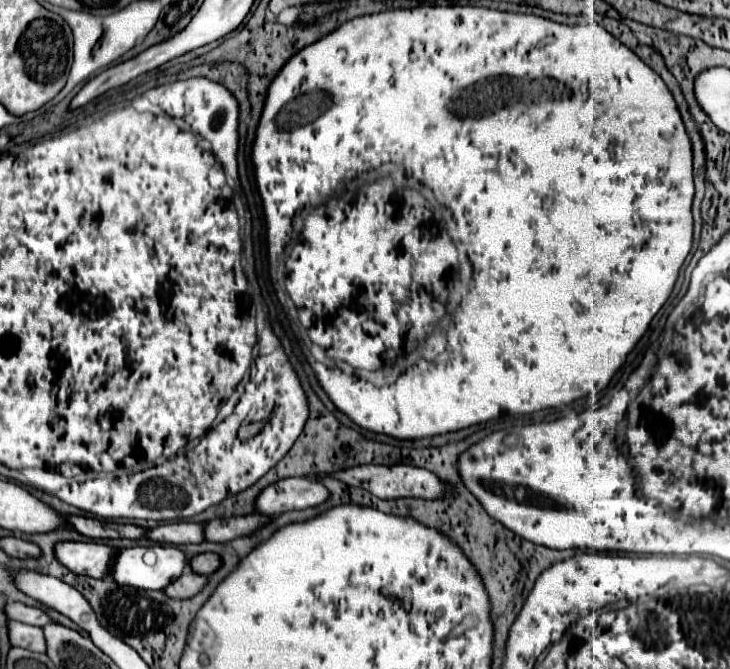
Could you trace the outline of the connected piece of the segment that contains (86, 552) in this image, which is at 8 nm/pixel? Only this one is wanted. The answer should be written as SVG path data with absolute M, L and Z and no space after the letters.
M60 541L54 545L54 557L60 565L76 575L104 579L114 549L94 541Z

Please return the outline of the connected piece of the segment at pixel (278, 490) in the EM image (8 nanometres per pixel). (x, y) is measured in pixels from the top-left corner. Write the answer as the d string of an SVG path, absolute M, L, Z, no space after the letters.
M290 477L268 485L254 501L254 509L260 515L274 517L290 509L316 507L328 499L328 489L322 483L314 483L304 477Z

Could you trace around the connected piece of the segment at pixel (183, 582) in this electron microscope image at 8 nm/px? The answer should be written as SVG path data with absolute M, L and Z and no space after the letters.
M186 569L178 579L174 579L174 583L170 583L170 587L166 587L166 595L170 595L170 599L188 599L202 591L204 583L206 583L204 575Z

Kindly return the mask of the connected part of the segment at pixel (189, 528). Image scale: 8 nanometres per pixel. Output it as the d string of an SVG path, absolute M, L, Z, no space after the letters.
M162 523L154 529L146 531L146 537L156 543L170 543L170 545L180 545L180 543L202 543L202 523Z

